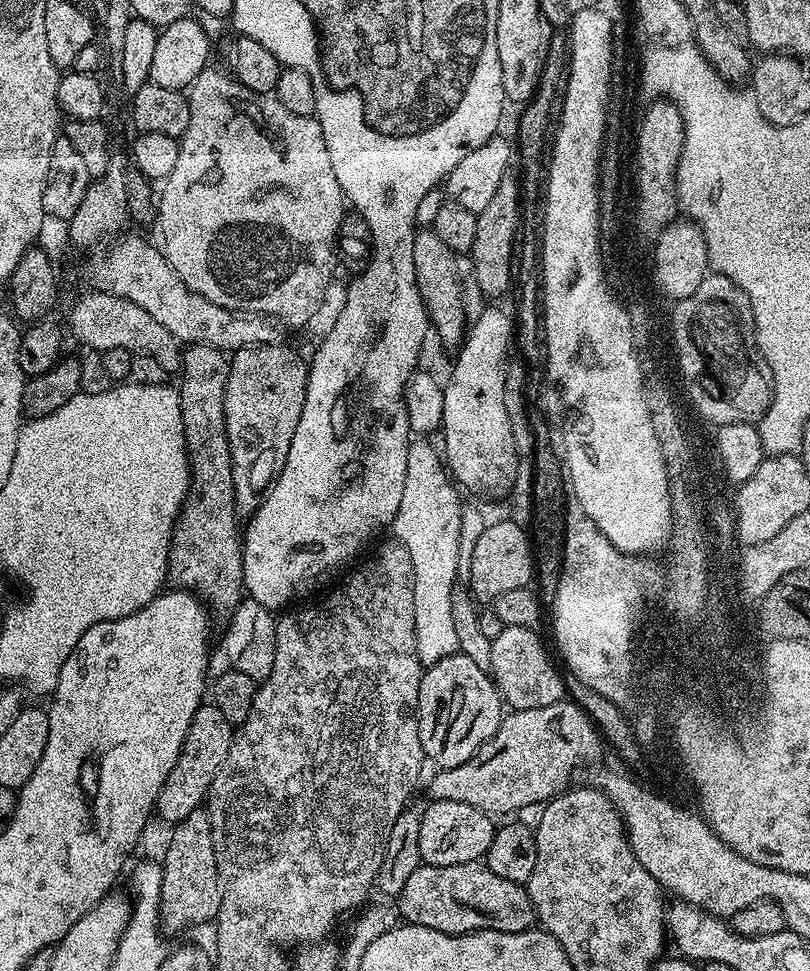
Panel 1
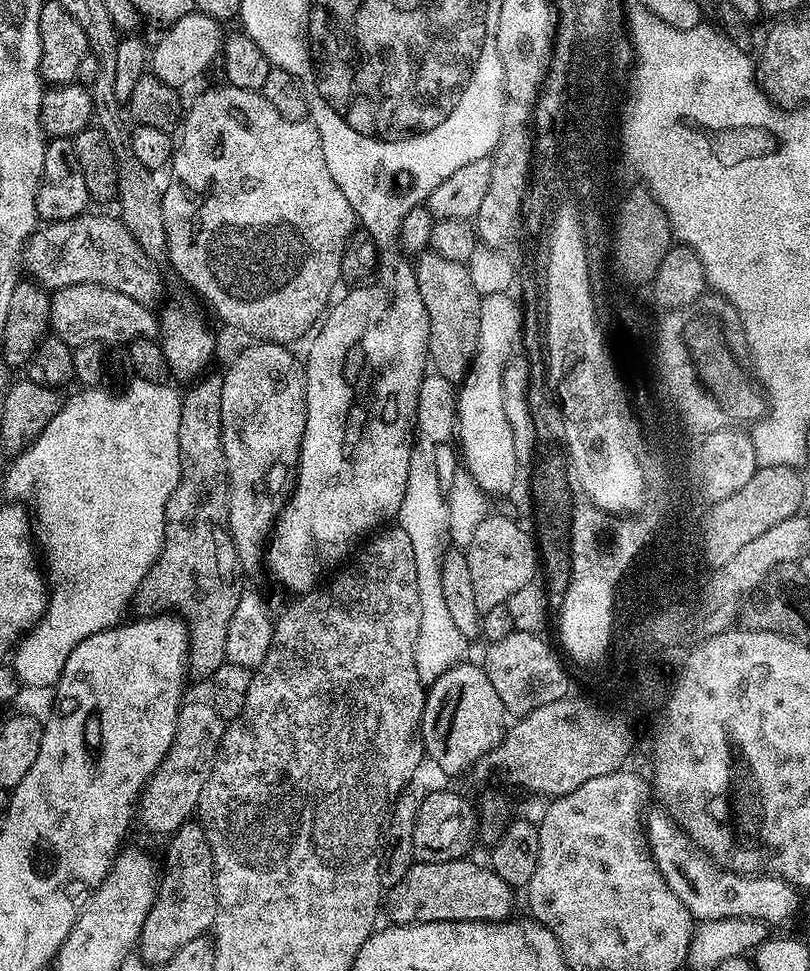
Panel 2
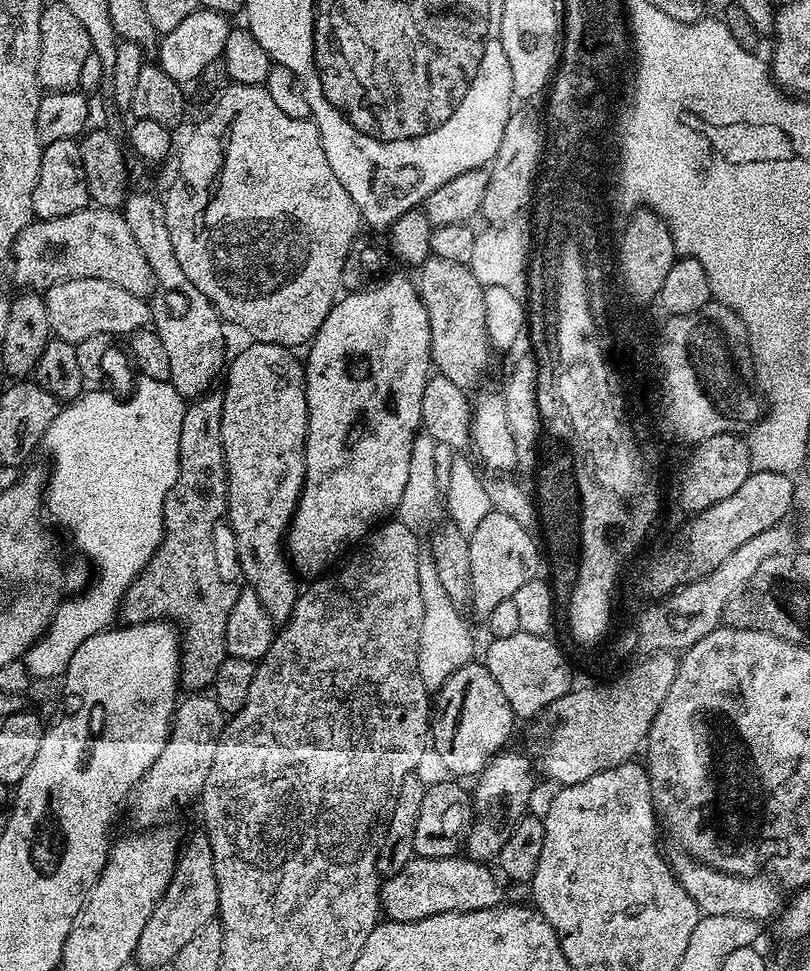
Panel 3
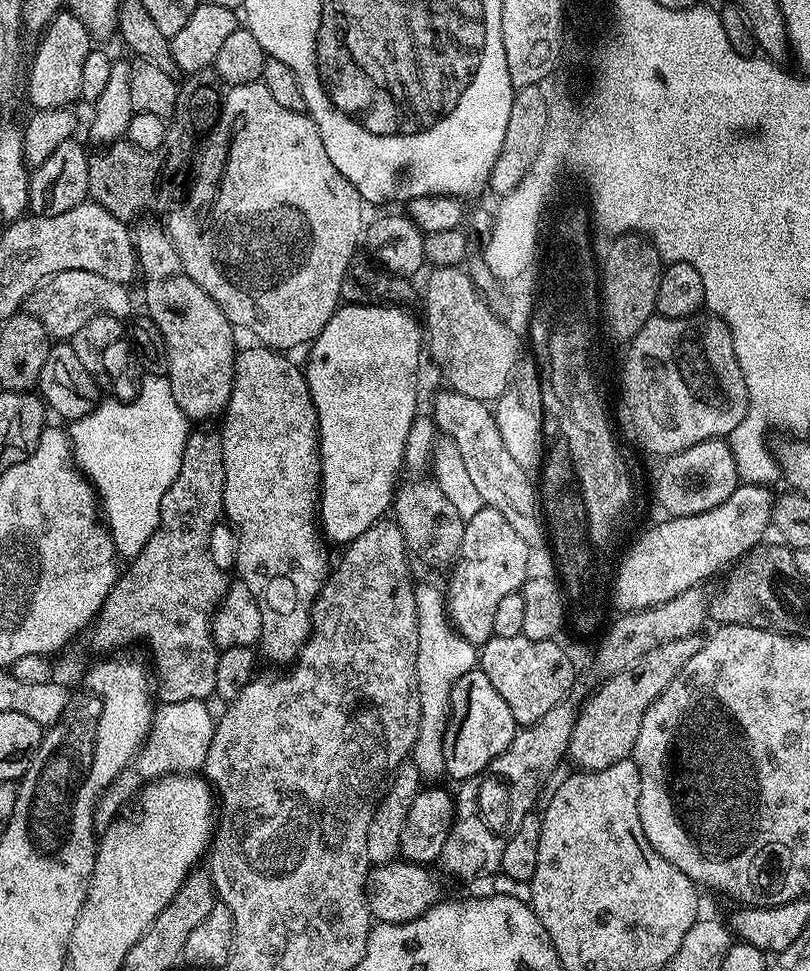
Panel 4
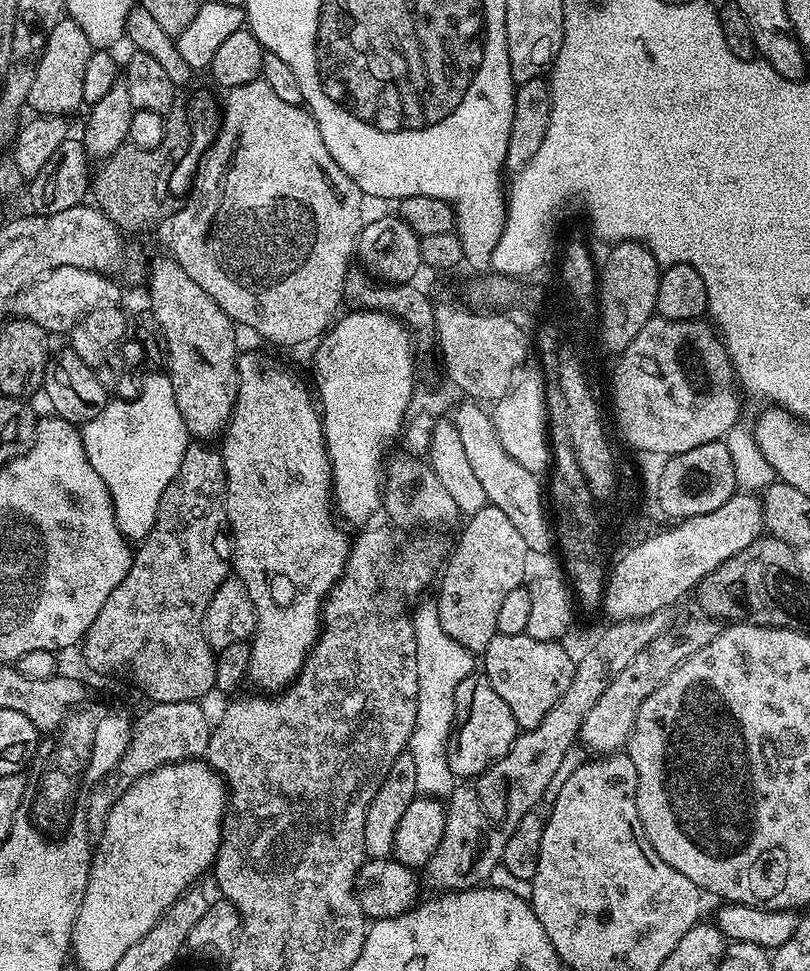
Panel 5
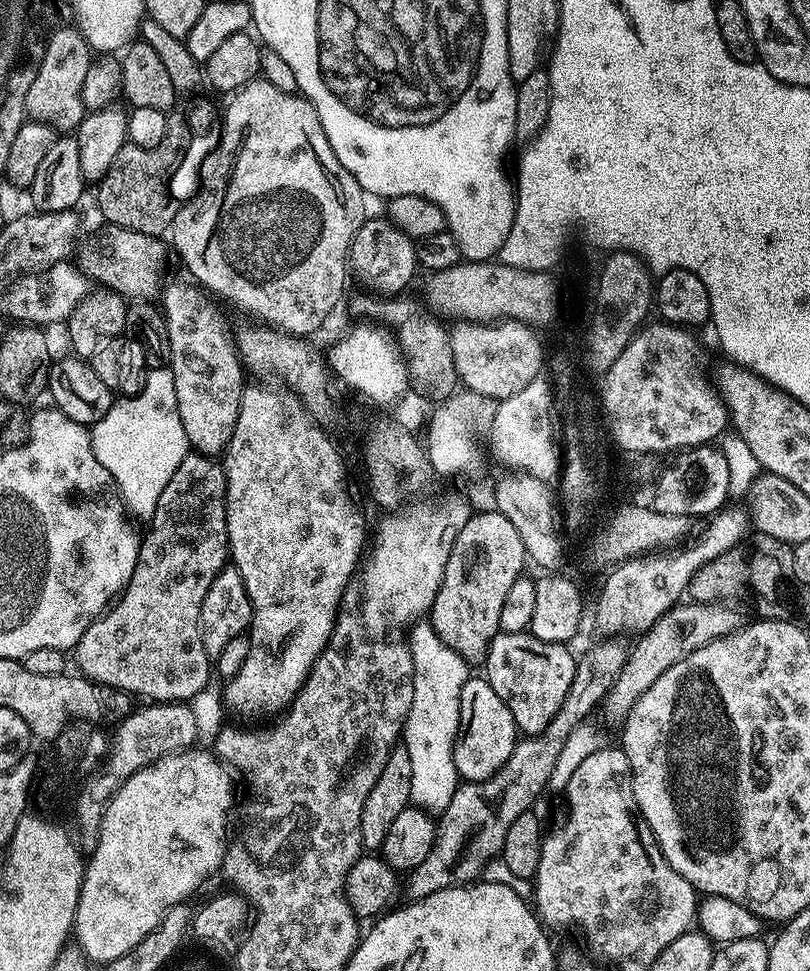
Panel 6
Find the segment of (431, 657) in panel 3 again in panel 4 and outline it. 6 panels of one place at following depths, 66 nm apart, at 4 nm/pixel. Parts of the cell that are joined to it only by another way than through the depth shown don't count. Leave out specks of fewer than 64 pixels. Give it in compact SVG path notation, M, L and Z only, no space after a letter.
M416 584L418 606L418 698L420 699L420 730L412 747L411 763L421 770L443 769L444 726L448 723L450 694L462 678L478 664L477 645L470 643L452 626L448 615L446 596L432 584Z

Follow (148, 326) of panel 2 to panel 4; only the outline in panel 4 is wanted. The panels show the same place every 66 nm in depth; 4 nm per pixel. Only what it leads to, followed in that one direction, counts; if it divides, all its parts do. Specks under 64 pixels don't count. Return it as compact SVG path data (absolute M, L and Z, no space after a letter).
M70 270L52 277L40 285L26 301L27 311L37 316L46 329L49 337L57 341L67 341L86 322L95 316L113 316L126 318L132 312L132 296L129 289L118 282L110 282L110 278L102 278L102 274L94 274L86 270Z

